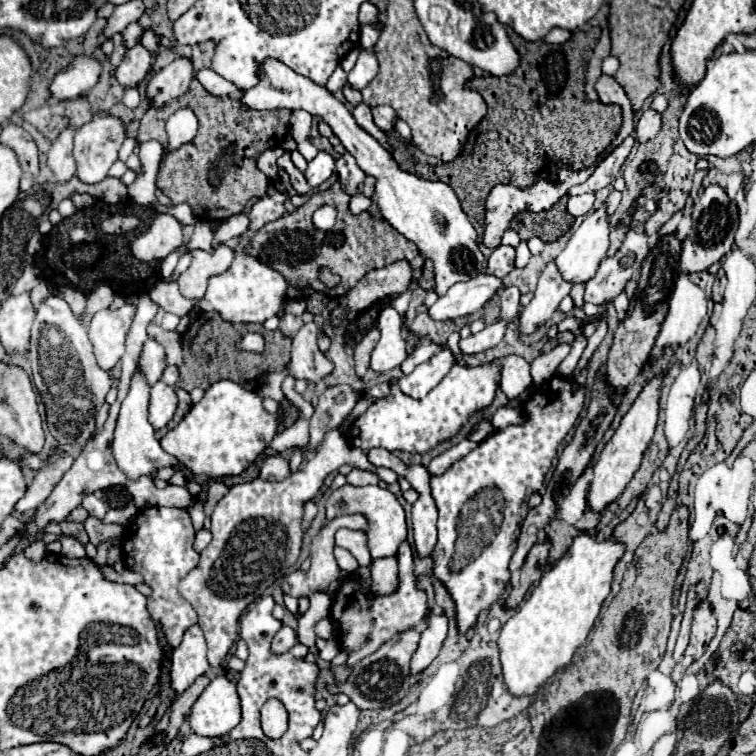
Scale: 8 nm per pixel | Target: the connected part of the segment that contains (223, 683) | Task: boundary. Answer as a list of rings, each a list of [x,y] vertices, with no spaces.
[[[216,676],[200,694],[190,712],[190,728],[198,736],[224,736],[242,718],[236,684],[226,676]]]

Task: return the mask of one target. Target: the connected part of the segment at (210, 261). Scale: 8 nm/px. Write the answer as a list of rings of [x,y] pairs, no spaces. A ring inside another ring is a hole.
[[[218,244],[212,252],[192,250],[192,262],[186,272],[178,278],[178,286],[182,296],[190,300],[200,300],[206,292],[208,278],[214,274],[222,274],[230,268],[234,258],[234,250],[226,244]]]

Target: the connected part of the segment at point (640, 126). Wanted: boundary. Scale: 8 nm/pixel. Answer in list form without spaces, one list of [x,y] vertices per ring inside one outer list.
[[[646,110],[636,124],[636,140],[638,142],[652,140],[658,134],[660,126],[662,126],[662,116],[654,110]]]

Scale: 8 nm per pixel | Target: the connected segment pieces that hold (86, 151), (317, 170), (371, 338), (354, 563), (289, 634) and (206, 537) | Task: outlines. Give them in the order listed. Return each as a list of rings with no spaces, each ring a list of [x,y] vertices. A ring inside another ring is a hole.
[[[98,114],[88,124],[76,130],[74,136],[74,160],[76,160],[76,176],[86,184],[96,184],[108,176],[110,166],[118,160],[118,150],[126,138],[124,124],[116,116]]]
[[[318,152],[318,156],[312,162],[308,162],[304,176],[312,188],[318,188],[332,176],[332,172],[334,172],[334,158],[328,152]]]
[[[375,327],[375,329],[371,329],[363,339],[355,345],[355,371],[361,378],[366,374],[368,368],[370,368],[370,354],[372,354],[372,350],[374,350],[374,346],[376,346],[379,338],[380,332]]]
[[[336,548],[334,550],[334,556],[336,556],[336,562],[338,562],[338,566],[342,568],[342,570],[346,570],[346,572],[356,572],[358,570],[358,560],[350,554],[350,552],[346,552],[346,550],[342,550],[342,548]]]
[[[282,626],[280,632],[278,632],[278,634],[274,636],[274,640],[272,640],[272,650],[274,650],[276,654],[284,654],[284,652],[288,652],[296,642],[298,642],[296,630],[290,628],[290,626]]]
[[[202,529],[196,532],[194,539],[194,549],[200,553],[212,540],[212,534],[206,529]]]

